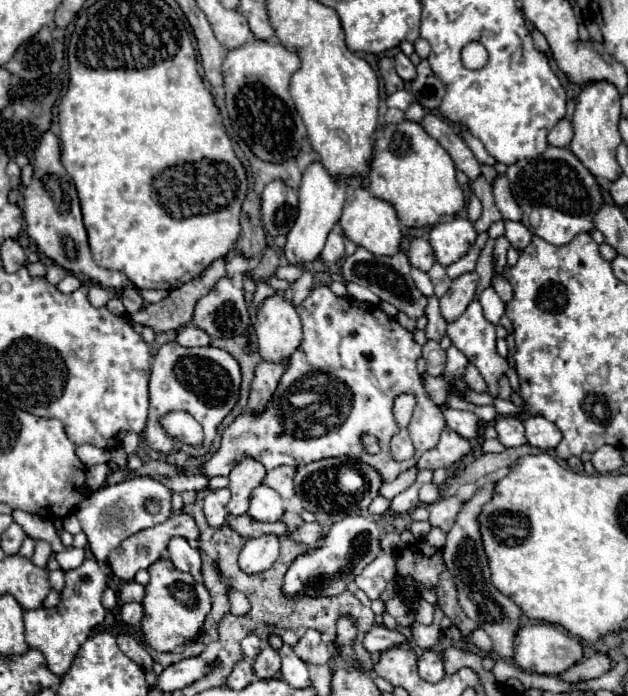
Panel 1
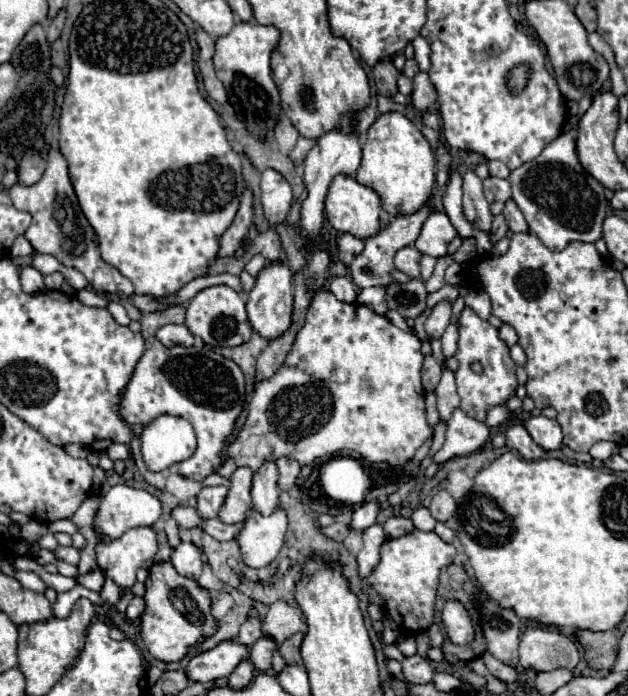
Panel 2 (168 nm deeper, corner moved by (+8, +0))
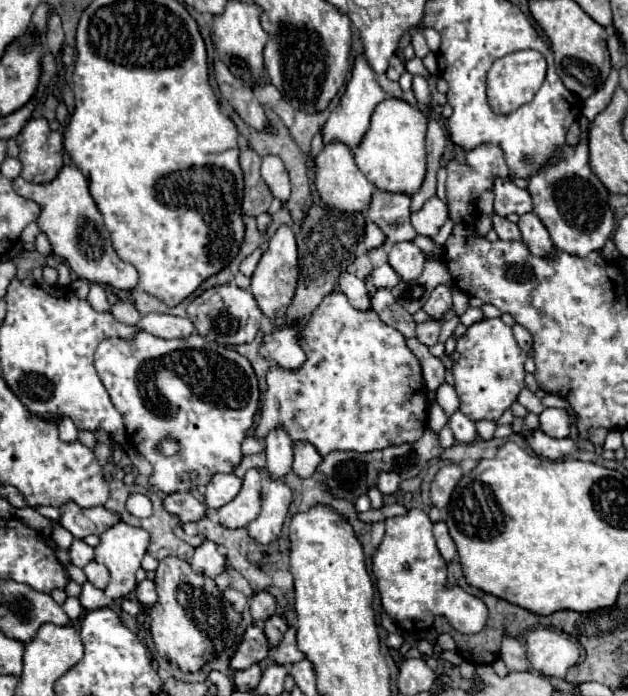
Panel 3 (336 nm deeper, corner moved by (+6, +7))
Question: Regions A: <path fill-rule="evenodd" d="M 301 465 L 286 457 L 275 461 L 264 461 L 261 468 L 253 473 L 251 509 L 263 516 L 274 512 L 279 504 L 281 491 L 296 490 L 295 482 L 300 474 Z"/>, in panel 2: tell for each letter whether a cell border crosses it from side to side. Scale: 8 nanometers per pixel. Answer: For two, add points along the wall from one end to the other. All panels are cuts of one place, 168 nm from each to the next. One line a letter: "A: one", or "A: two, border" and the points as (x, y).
A: two, border (275, 461), (278, 473), (276, 483), (280, 491)

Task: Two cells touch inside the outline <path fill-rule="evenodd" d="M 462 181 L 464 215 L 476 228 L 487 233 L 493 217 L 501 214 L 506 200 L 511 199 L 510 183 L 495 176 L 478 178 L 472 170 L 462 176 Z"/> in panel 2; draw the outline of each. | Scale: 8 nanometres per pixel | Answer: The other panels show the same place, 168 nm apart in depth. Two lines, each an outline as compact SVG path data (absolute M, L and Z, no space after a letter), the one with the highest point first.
M472 170L462 176L463 210L466 218L483 232L490 231L493 215L483 194L482 179Z
M488 176L482 179L483 194L493 217L502 213L506 200L511 199L512 191L507 179Z

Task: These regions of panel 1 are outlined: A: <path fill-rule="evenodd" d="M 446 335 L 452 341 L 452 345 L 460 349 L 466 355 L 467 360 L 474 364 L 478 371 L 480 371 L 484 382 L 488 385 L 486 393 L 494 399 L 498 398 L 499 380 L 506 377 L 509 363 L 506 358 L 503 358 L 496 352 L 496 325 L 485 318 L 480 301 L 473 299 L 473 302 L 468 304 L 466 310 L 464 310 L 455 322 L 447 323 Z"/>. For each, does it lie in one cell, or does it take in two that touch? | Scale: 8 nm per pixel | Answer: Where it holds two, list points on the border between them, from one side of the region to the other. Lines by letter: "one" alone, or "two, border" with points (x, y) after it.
A: one

